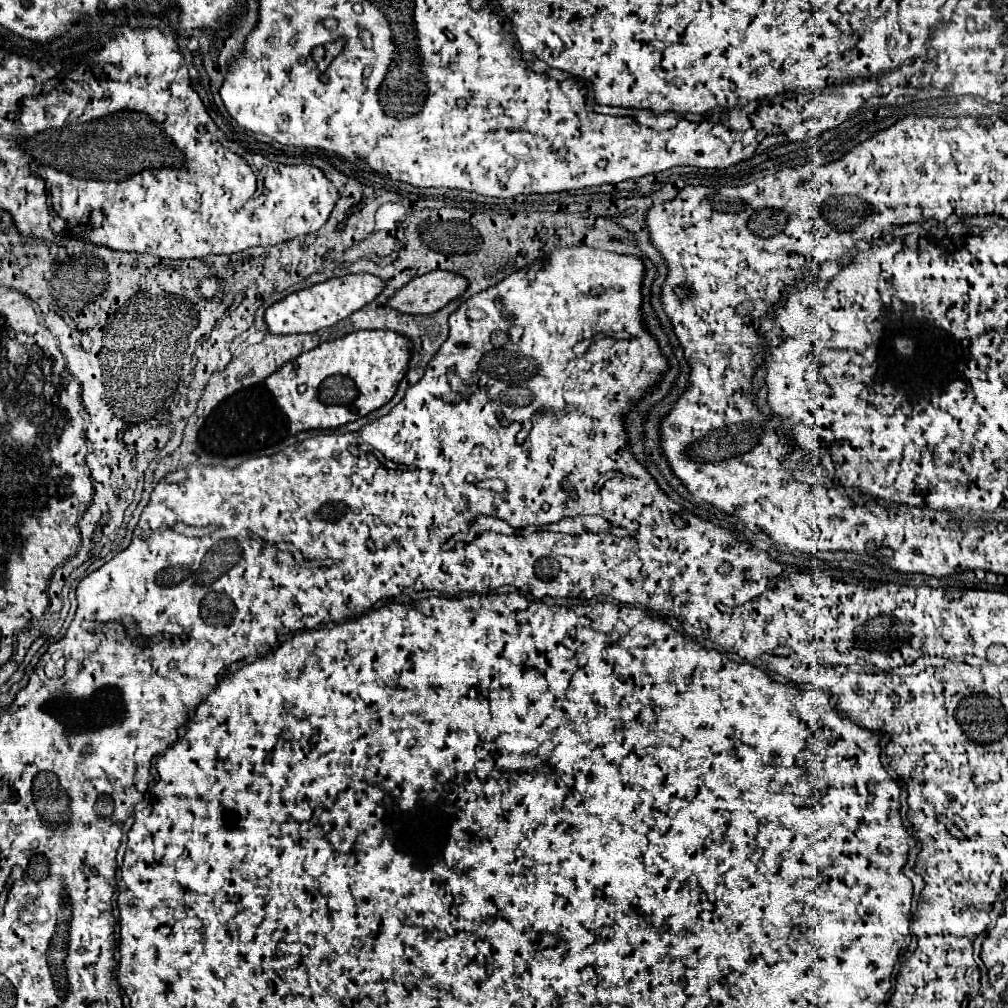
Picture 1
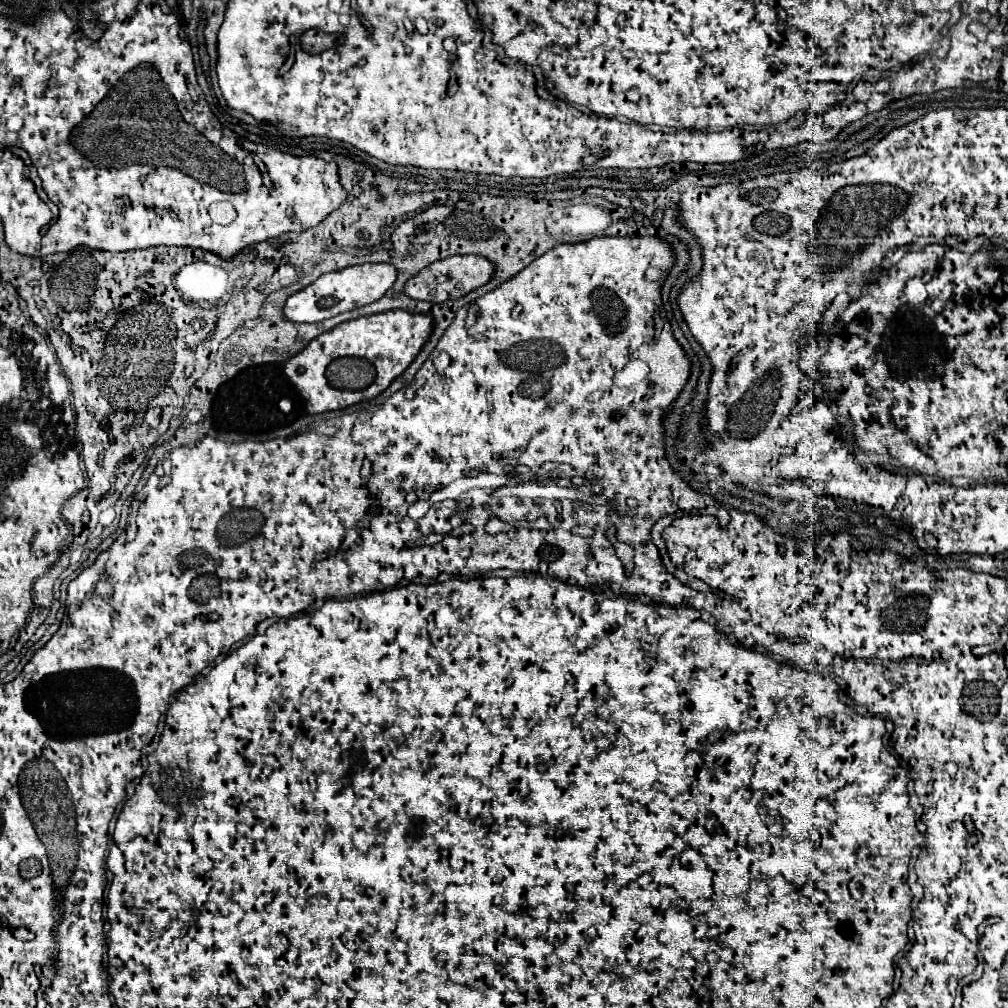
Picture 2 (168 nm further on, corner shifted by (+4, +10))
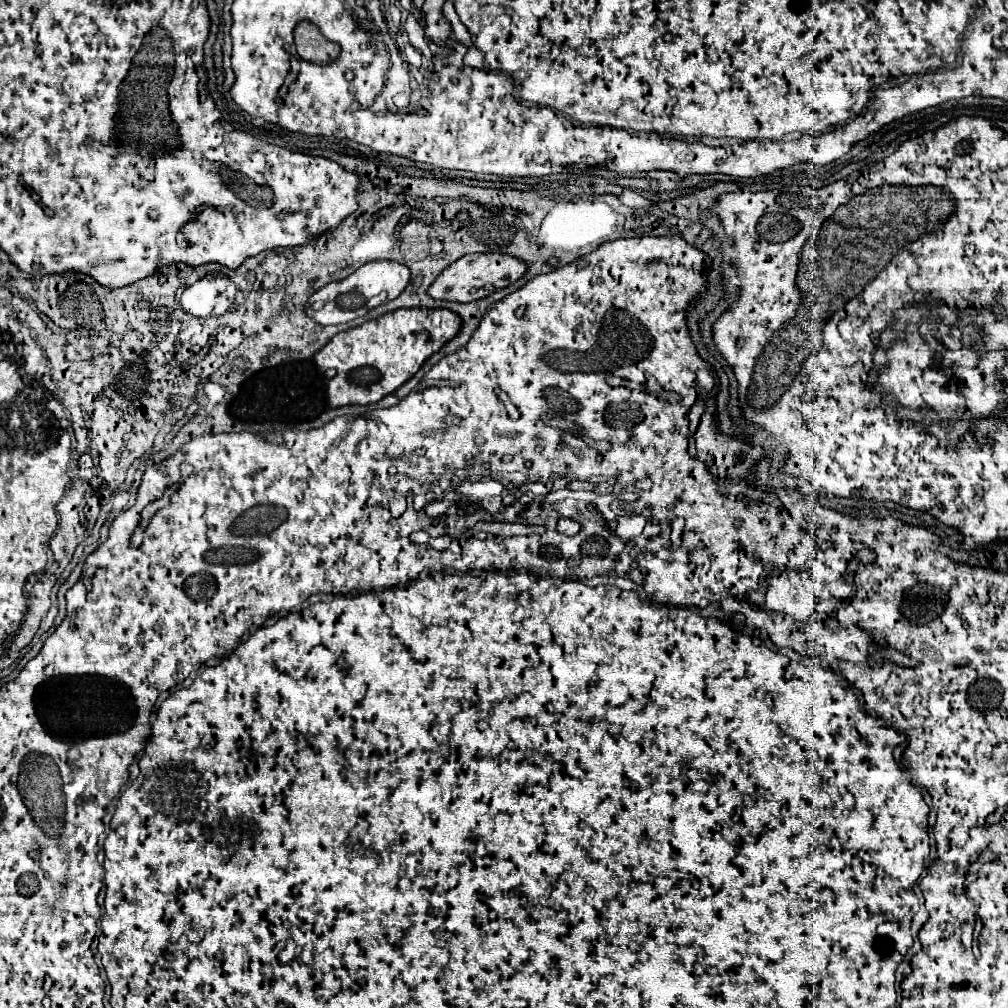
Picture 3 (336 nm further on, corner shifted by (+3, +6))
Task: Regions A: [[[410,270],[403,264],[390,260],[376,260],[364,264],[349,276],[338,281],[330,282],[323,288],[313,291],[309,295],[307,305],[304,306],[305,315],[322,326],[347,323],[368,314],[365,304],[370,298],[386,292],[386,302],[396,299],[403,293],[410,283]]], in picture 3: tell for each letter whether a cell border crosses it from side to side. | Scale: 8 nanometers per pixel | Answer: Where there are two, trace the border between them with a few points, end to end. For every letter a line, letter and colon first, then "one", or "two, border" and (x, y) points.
A: one

